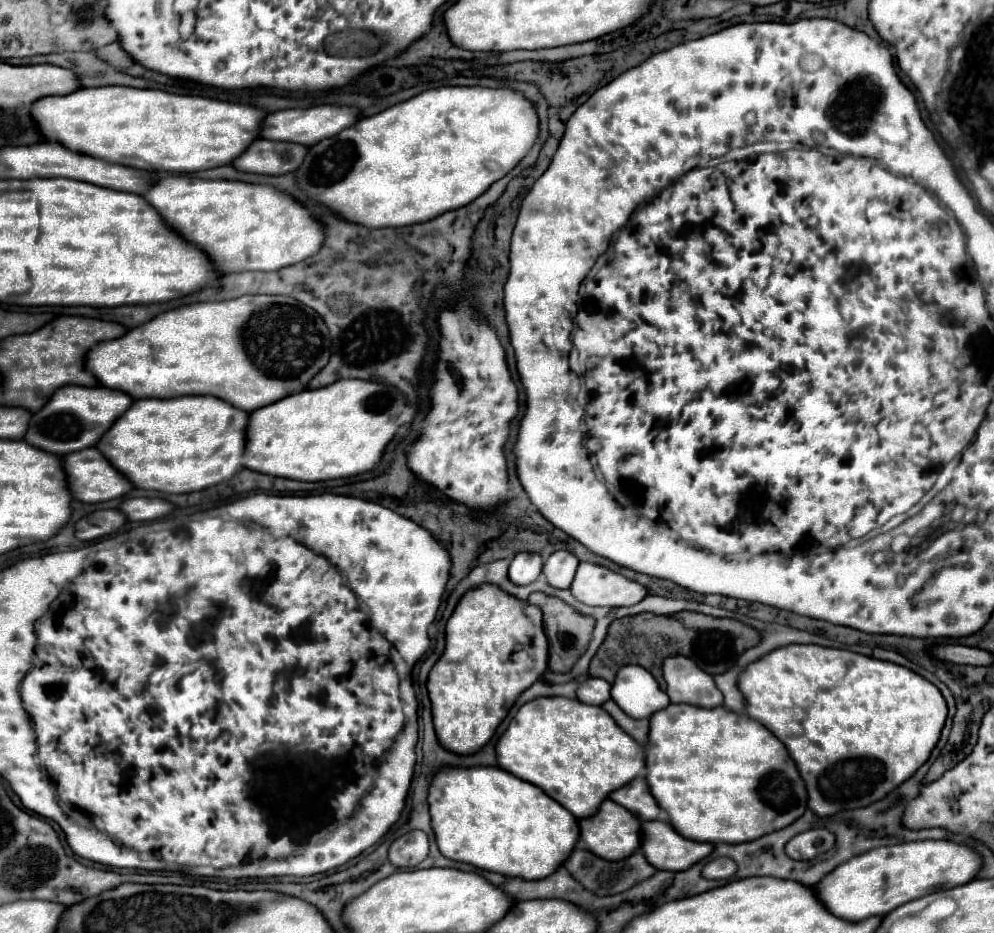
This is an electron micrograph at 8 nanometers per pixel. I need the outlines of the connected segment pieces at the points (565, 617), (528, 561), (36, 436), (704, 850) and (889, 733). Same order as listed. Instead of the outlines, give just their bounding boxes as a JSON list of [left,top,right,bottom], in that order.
[[528,594,594,672],[508,552,544,586],[24,386,132,456],[642,822,714,872],[738,644,948,818]]

